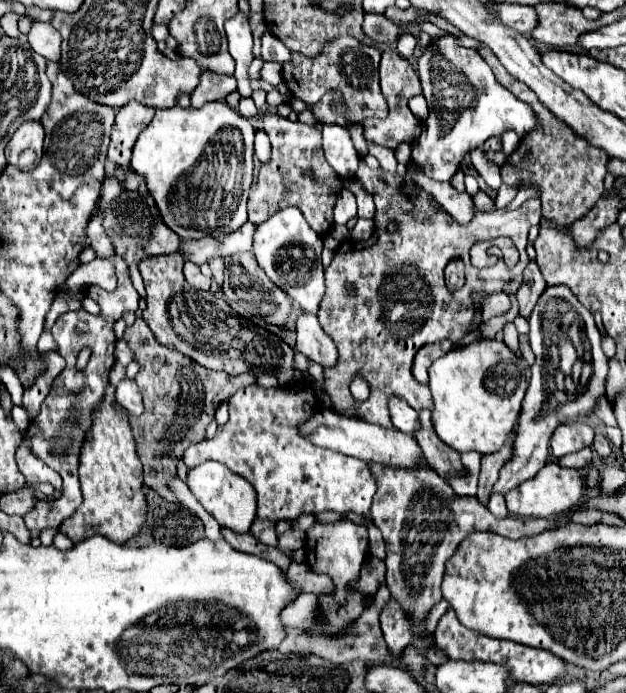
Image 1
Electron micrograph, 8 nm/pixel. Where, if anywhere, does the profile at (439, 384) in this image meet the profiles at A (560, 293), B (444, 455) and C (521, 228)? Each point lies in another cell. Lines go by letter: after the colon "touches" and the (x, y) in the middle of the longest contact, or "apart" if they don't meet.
A: touches (522, 401)
B: touches (439, 437)
C: touches (431, 396)

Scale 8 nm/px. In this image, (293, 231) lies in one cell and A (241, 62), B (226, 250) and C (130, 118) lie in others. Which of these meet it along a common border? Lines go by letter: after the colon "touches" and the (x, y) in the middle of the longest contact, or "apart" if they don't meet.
A: apart
B: touches (252, 238)
C: apart

